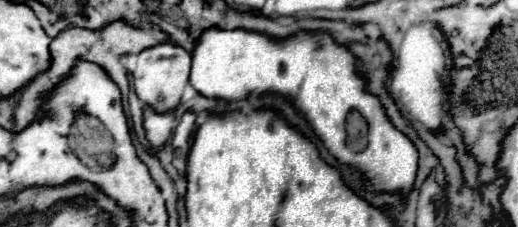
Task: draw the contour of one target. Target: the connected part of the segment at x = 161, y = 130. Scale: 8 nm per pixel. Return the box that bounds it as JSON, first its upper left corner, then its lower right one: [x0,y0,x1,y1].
[144,105,178,151]

